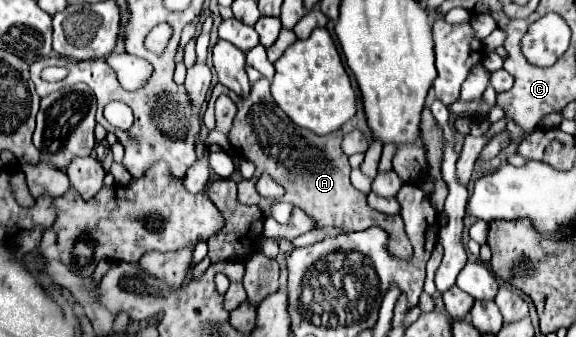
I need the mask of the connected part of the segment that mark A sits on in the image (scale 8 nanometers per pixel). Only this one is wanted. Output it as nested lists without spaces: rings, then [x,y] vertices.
[[[259,78],[251,86],[251,92],[243,98],[231,90],[227,90],[223,84],[215,84],[211,100],[207,104],[209,108],[203,114],[203,124],[209,130],[213,130],[213,126],[215,126],[213,106],[221,94],[227,94],[237,104],[237,116],[235,116],[233,128],[229,132],[229,142],[239,156],[251,160],[257,166],[255,176],[251,180],[239,182],[241,204],[259,204],[263,208],[263,212],[269,216],[273,202],[259,198],[259,194],[255,190],[255,182],[259,180],[261,174],[271,174],[281,186],[285,186],[285,196],[281,198],[281,202],[291,202],[293,206],[299,206],[301,210],[305,210],[309,216],[313,216],[317,220],[319,228],[341,226],[345,232],[355,232],[355,230],[379,226],[389,234],[389,252],[393,252],[399,258],[409,258],[413,254],[411,244],[403,230],[403,218],[373,210],[367,204],[367,194],[353,188],[353,184],[349,180],[349,174],[351,174],[349,158],[341,150],[341,140],[343,140],[341,130],[335,130],[329,136],[317,136],[317,134],[293,124],[293,120],[289,120],[289,116],[285,112],[281,112],[281,108],[271,98],[267,78]]]

